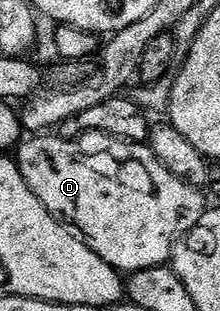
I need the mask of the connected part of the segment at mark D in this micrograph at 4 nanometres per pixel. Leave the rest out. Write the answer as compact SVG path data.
M42 133L37 137L30 137L30 140L28 139L29 138L19 142L16 148L16 162L20 173L24 177L24 181L28 185L28 189L32 189L32 193L36 193L36 197L44 205L44 209L48 209L48 213L52 213L55 219L61 221L63 224L72 225L73 230L77 232L81 238L85 239L87 245L89 245L100 258L104 261L108 261L108 265L112 265L119 273L129 273L139 271L140 269L152 269L153 267L163 266L163 264L171 258L175 240L178 239L184 227L182 222L184 222L185 219L190 219L188 221L197 220L204 211L204 206L202 206L203 192L199 190L199 188L193 187L192 184L186 182L185 179L173 175L172 172L155 157L149 146L140 143L127 143L124 139L113 139L110 135L99 135L97 133L87 133L76 140L59 139L57 134L54 133Z

